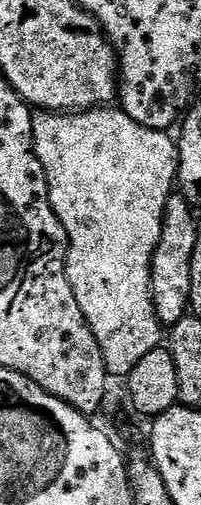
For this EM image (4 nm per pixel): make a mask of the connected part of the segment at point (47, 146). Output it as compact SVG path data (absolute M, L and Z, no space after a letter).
M104 106L101 108L88 108L86 112L49 112L39 110L31 117L33 122L33 138L35 139L35 153L45 170L45 178L49 186L49 198L61 226L67 231L67 277L73 286L73 294L77 298L77 306L81 306L81 314L85 314L85 322L89 322L89 330L93 330L93 338L101 346L103 361L108 373L112 377L125 378L149 354L149 350L160 347L165 336L164 325L160 324L153 298L151 297L151 259L157 250L157 242L161 238L163 229L163 211L167 205L167 199L173 194L177 184L179 170L179 150L174 139L170 140L167 132L158 132L149 126L141 126L141 122L133 122L129 114L125 114L118 107Z

